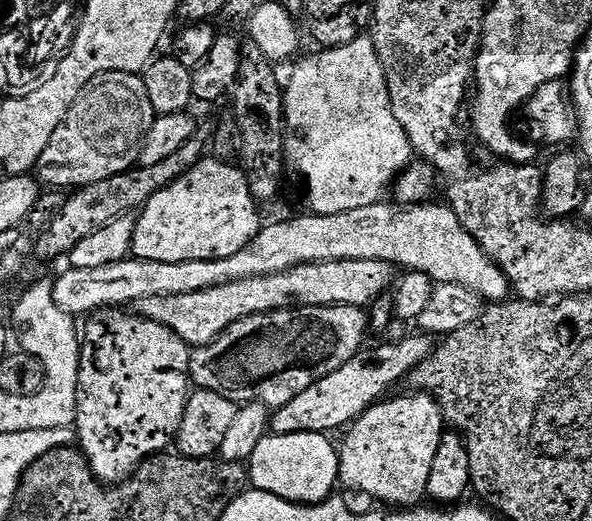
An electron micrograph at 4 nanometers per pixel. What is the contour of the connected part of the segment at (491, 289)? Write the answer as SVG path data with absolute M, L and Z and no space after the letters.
M379 203L377 205L369 205L368 207L360 207L356 211L344 211L340 215L324 215L319 217L317 215L309 215L310 217L294 217L291 221L278 221L275 225L270 223L263 224L262 228L258 230L256 234L248 243L248 247L242 248L234 256L228 256L227 259L220 260L190 260L185 261L182 264L170 264L170 263L156 263L155 261L139 261L137 259L127 259L119 264L110 264L108 267L100 268L67 268L65 272L53 282L53 298L56 299L56 303L66 313L71 316L80 317L80 315L93 314L95 311L100 311L104 308L111 307L122 307L129 305L128 303L138 303L144 298L155 297L160 294L190 294L192 291L200 291L211 289L214 286L227 285L228 282L236 282L240 279L252 279L253 277L259 277L260 275L272 275L273 273L283 273L296 267L297 265L307 265L308 263L324 263L325 261L359 261L360 259L372 259L373 261L386 261L389 265L395 267L401 267L403 270L426 273L434 283L438 285L459 285L465 289L473 291L475 297L481 299L486 303L501 303L511 296L512 286L509 279L504 275L504 271L500 268L495 261L480 247L480 243L476 243L476 239L472 239L472 235L468 235L468 231L464 231L464 227L460 223L460 219L454 213L454 210L450 208L449 204L442 203L442 205L432 205L433 203L415 204L409 207L395 207L386 205L387 203Z

